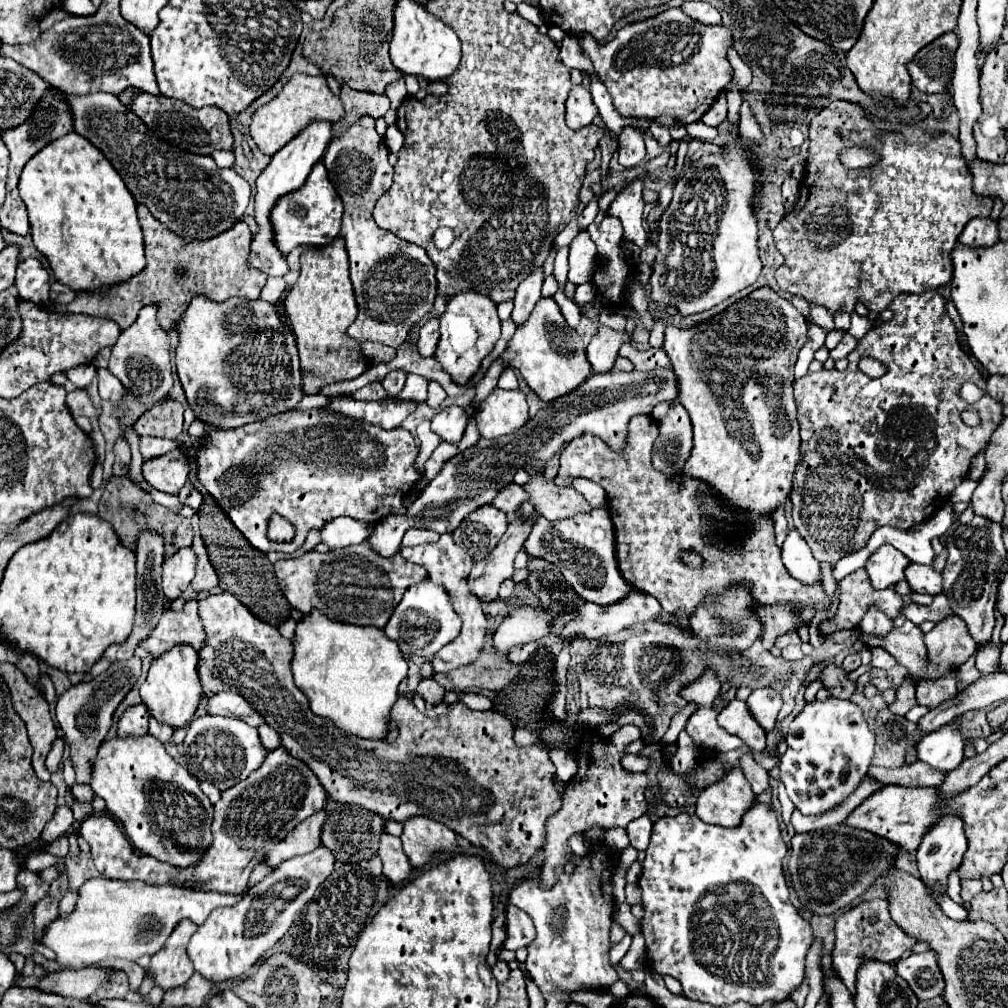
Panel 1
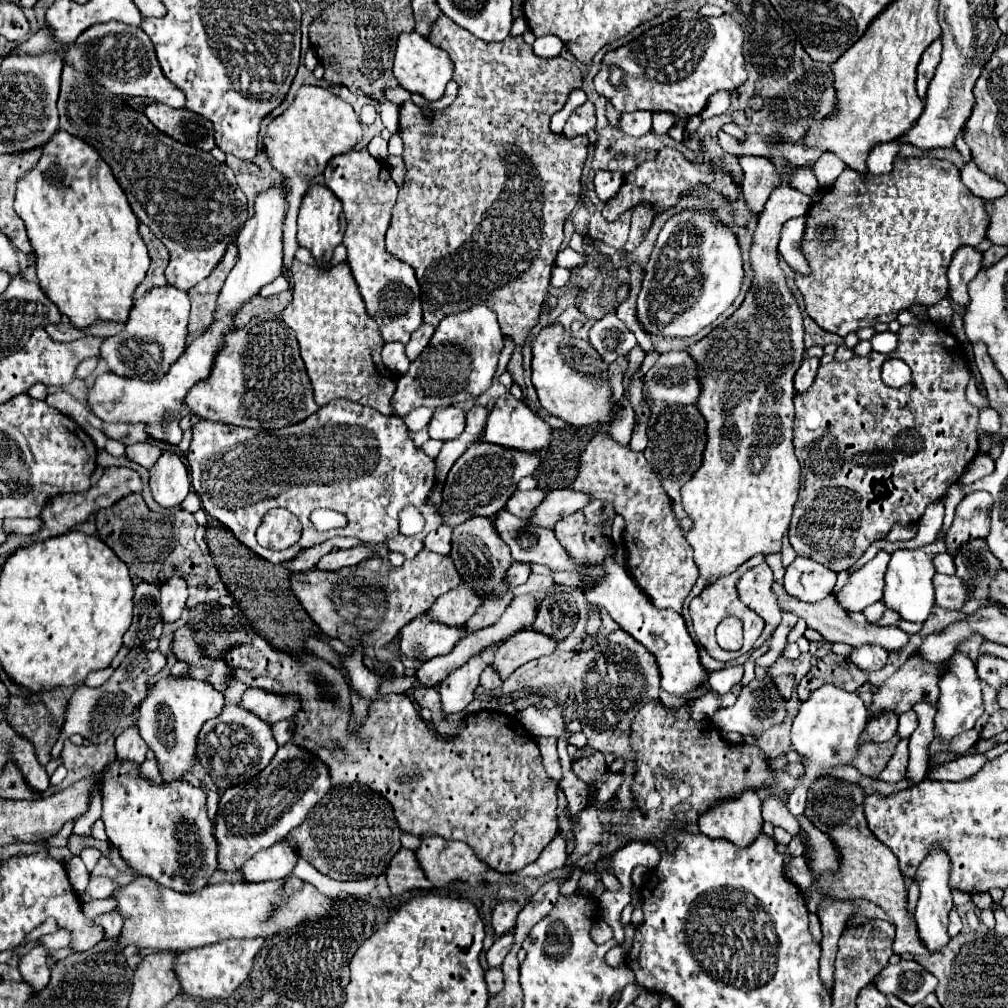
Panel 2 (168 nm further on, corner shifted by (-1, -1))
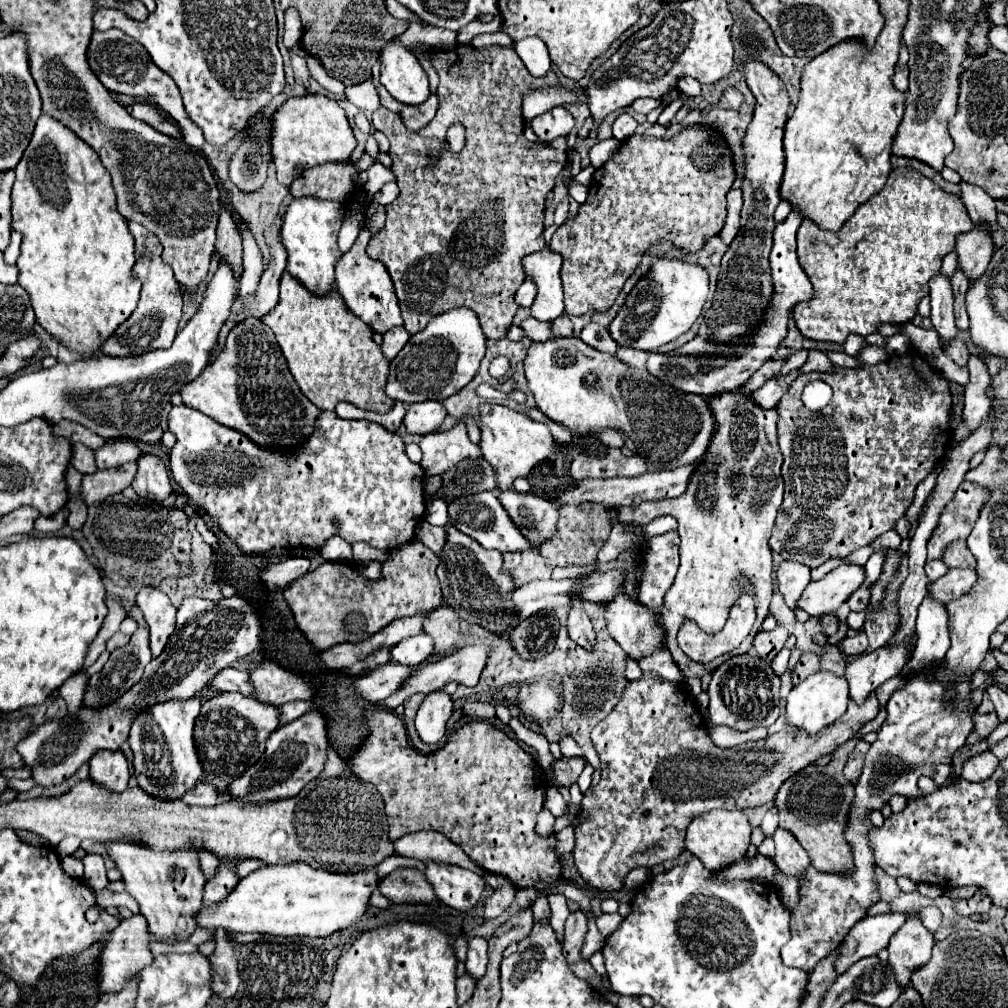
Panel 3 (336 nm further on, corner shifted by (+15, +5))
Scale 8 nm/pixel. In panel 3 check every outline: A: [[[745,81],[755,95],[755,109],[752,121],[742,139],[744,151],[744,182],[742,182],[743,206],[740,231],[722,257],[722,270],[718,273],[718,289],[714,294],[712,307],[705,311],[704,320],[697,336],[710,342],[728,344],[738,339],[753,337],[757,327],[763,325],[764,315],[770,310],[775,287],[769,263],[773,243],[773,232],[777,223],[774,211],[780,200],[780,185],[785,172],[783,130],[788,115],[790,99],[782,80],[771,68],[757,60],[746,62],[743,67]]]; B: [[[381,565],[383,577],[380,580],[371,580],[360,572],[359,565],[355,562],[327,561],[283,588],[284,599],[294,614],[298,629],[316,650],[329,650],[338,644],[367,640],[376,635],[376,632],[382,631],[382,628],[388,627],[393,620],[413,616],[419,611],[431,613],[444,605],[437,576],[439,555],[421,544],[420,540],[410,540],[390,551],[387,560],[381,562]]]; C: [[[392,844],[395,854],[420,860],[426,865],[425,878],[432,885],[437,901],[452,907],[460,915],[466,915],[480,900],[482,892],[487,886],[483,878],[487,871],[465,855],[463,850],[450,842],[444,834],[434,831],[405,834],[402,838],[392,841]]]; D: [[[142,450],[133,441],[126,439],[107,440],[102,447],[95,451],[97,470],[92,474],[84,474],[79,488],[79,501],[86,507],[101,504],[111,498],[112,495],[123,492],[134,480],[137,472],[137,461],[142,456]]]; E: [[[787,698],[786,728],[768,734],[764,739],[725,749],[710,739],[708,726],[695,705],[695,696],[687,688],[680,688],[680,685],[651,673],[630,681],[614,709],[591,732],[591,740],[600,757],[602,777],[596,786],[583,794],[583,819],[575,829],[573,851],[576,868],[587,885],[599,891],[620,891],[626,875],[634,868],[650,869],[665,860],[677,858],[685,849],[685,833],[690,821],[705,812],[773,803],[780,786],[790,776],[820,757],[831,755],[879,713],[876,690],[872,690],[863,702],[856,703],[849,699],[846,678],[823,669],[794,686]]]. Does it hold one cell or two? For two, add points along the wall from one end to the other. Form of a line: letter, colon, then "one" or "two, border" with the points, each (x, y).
A: one
B: one
C: two, border (423, 862), (432, 859), (434, 861), (454, 863), (471, 869), (482, 877)
D: two, border (136, 461), (127, 461), (116, 467), (97, 469)
E: two, border (849, 699), (843, 714), (814, 734), (786, 728)

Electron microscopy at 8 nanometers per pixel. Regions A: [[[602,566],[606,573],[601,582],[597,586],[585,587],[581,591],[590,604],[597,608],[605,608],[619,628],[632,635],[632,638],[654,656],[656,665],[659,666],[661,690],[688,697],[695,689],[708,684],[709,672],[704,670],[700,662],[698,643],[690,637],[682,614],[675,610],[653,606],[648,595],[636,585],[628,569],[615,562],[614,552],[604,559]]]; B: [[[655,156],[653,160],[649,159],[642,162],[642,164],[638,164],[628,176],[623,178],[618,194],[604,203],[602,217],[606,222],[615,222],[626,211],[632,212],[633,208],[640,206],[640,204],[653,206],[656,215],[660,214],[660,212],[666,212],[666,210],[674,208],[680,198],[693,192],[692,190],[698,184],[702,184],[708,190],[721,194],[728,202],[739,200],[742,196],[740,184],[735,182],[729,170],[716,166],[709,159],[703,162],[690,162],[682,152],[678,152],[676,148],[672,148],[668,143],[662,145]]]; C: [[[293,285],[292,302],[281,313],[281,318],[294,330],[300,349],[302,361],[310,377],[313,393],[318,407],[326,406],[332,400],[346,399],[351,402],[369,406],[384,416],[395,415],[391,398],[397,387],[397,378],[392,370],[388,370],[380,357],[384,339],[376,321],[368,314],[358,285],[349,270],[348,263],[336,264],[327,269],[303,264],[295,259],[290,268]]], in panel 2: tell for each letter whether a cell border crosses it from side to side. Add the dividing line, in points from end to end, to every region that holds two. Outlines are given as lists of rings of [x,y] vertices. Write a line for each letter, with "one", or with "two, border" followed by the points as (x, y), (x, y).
A: one
B: one
C: one

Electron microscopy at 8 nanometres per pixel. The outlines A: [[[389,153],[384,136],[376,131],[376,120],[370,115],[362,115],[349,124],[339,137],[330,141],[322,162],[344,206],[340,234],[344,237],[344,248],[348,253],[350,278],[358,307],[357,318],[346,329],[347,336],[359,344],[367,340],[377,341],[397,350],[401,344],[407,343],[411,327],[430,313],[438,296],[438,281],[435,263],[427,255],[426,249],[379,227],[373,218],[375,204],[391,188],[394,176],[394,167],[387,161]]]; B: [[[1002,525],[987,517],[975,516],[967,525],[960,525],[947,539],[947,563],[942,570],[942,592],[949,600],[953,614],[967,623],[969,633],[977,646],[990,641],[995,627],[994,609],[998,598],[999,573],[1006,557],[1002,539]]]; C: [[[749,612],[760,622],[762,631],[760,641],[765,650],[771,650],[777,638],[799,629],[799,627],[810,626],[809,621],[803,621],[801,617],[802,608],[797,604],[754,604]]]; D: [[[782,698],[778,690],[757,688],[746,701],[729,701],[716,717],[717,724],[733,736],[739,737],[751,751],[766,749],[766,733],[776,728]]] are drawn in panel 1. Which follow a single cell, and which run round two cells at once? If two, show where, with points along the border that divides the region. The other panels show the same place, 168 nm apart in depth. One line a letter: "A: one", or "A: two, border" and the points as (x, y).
A: one
B: one
C: one
D: two, border (746, 701), (745, 703), (750, 714), (766, 732)

